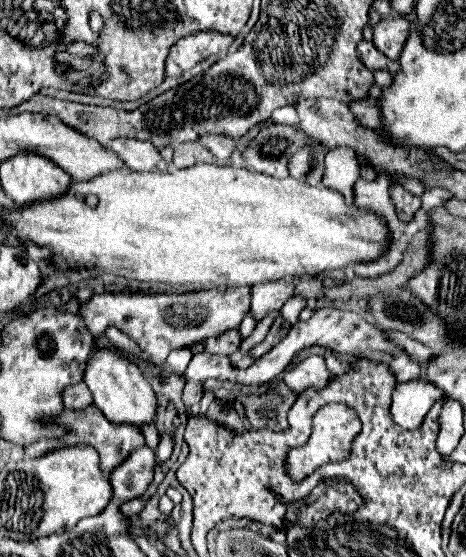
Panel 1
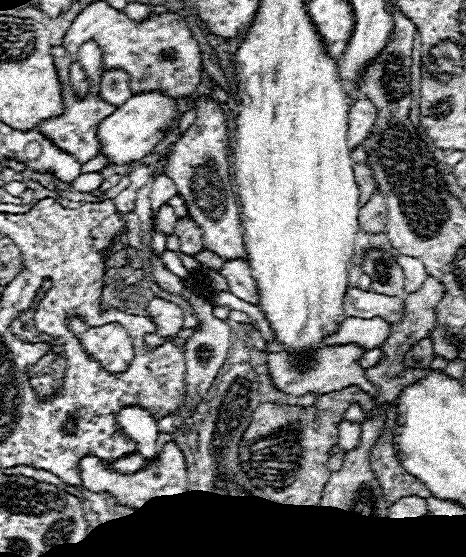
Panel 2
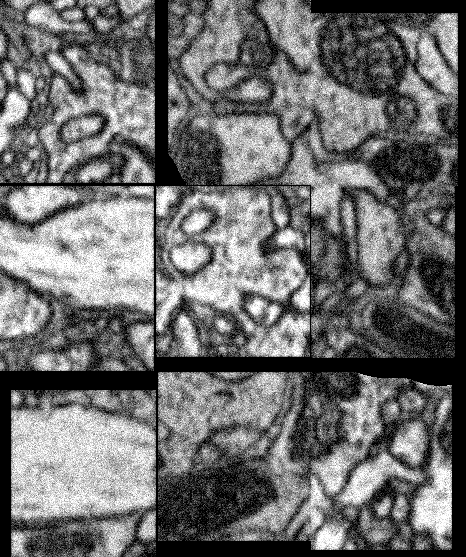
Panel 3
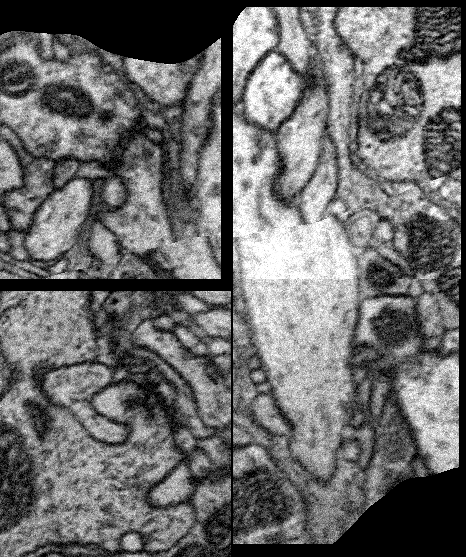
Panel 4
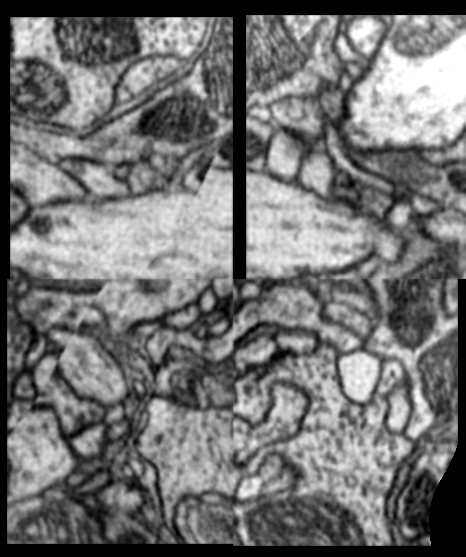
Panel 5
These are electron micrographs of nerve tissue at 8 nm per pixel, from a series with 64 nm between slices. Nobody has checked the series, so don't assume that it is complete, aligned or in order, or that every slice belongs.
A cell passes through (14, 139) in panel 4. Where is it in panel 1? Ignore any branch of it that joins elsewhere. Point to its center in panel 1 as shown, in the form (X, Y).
(84, 427)

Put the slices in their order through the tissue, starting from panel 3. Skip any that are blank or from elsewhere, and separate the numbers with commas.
3, 2, 1, 5, 4

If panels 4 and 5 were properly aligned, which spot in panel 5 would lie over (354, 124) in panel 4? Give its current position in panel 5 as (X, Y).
(46, 129)

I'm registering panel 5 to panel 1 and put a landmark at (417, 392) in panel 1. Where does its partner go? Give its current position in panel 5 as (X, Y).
(367, 368)

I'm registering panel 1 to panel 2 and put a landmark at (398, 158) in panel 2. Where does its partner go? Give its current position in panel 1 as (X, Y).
(170, 122)

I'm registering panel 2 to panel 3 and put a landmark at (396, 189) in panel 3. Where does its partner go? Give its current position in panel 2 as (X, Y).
(375, 377)

